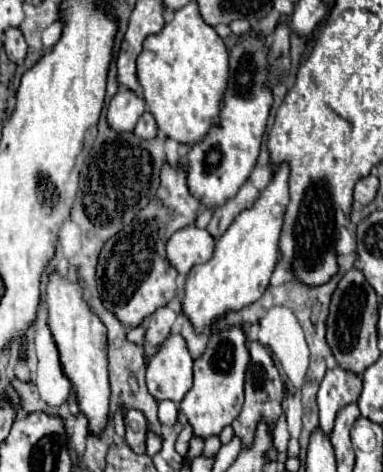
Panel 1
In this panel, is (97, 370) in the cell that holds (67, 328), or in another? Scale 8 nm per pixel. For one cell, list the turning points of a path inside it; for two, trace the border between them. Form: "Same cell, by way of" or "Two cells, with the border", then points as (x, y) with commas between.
Same cell, by way of (79, 359)

